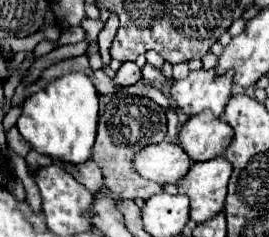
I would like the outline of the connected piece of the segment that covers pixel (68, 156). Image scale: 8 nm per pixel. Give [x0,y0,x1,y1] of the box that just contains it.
[17,74,99,164]

